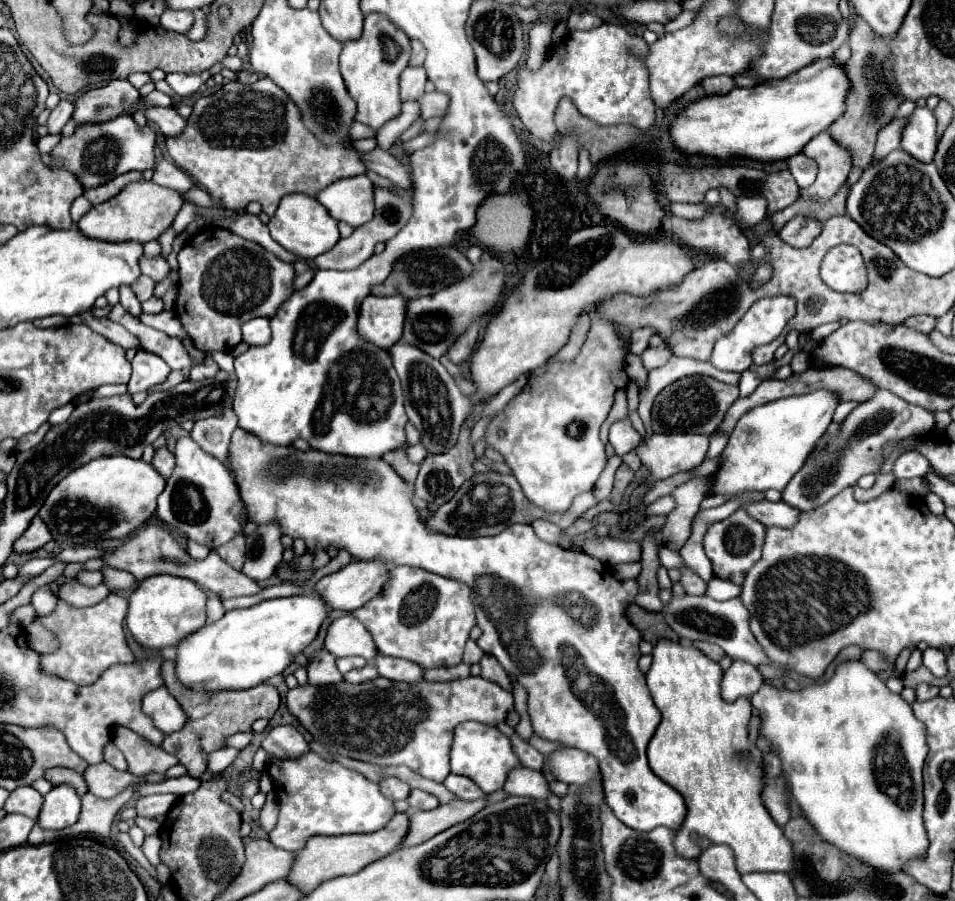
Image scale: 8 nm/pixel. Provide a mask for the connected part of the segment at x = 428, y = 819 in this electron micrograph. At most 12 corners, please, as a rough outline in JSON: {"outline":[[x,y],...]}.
{"outline":[[455,798],[429,812],[411,812],[403,846],[435,834],[475,816],[485,798]]}

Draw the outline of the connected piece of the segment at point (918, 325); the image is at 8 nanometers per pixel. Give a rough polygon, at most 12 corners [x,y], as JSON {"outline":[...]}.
{"outline":[[911,316],[905,326],[929,334],[935,328],[933,316]]}

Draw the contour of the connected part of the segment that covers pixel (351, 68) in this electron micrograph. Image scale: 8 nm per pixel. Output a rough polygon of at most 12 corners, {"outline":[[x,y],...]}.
{"outline":[[367,14],[343,44],[357,120],[379,130],[401,108],[409,36]]}

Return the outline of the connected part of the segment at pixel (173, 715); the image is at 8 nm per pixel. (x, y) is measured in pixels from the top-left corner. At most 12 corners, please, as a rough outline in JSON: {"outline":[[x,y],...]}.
{"outline":[[165,686],[143,696],[143,712],[171,734],[183,726],[183,710]]}

